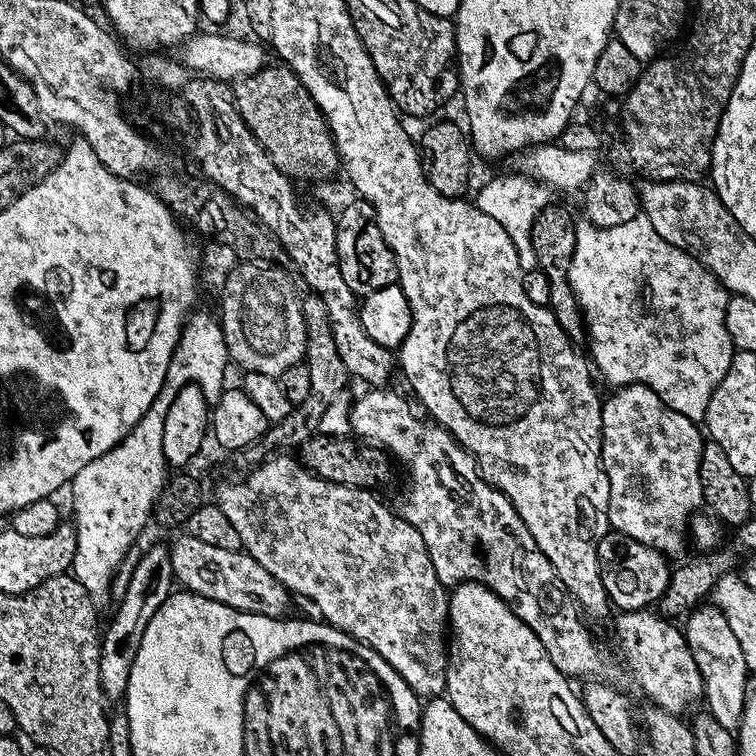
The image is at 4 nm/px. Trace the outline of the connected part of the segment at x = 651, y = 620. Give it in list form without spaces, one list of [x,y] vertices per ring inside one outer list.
[[[640,609],[619,613],[618,640],[622,646],[620,656],[623,661],[614,659],[612,653],[601,646],[600,664],[596,664],[600,672],[594,672],[589,679],[602,681],[611,688],[619,688],[623,692],[641,691],[648,697],[649,705],[667,712],[684,714],[691,706],[692,700],[699,701],[703,697],[704,680],[692,661],[690,646],[683,631],[668,621],[671,619],[653,612],[649,609]]]

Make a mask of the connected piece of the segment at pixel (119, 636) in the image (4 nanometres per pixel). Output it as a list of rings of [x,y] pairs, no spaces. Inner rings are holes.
[[[156,544],[150,547],[135,564],[128,578],[120,604],[107,628],[105,626],[101,633],[99,654],[100,692],[107,703],[119,703],[128,691],[130,666],[133,665],[134,656],[137,653],[138,646],[140,645],[140,638],[143,629],[148,623],[149,618],[151,618],[161,605],[165,603],[168,597],[170,597],[173,588],[174,577],[172,574],[172,563],[169,558],[169,547],[166,544]]]

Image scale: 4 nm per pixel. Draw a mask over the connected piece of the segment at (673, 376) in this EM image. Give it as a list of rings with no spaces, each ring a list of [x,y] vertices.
[[[642,214],[635,216],[630,222],[622,222],[622,226],[610,226],[609,228],[596,228],[590,223],[580,222],[576,228],[576,249],[573,252],[571,249],[570,263],[567,268],[566,279],[573,294],[576,295],[576,301],[580,303],[580,310],[584,314],[585,329],[592,324],[598,328],[598,332],[586,330],[586,336],[596,336],[596,340],[598,340],[594,346],[594,338],[586,338],[586,348],[590,353],[591,363],[594,365],[599,379],[601,376],[606,383],[612,384],[613,389],[624,388],[627,384],[645,384],[662,400],[666,407],[672,408],[678,414],[691,420],[703,421],[710,398],[719,382],[726,376],[726,371],[730,368],[730,362],[736,353],[725,324],[725,307],[728,305],[729,297],[727,289],[724,289],[707,270],[701,268],[700,263],[690,254],[686,254],[682,250],[678,250],[678,246],[670,246],[670,242],[658,238],[654,226],[650,226],[650,222]]]

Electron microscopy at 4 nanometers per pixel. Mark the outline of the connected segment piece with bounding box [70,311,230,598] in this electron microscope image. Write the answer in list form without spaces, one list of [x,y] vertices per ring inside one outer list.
[[[198,312],[191,313],[181,329],[164,384],[150,410],[146,410],[146,414],[119,444],[82,466],[82,470],[78,470],[70,482],[72,512],[76,515],[76,553],[70,572],[93,598],[107,594],[112,575],[123,562],[128,547],[139,538],[140,531],[150,524],[152,509],[166,479],[162,452],[163,418],[176,392],[186,384],[196,384],[206,397],[215,398],[226,387],[224,371],[230,368],[230,361],[224,334],[215,317]]]

